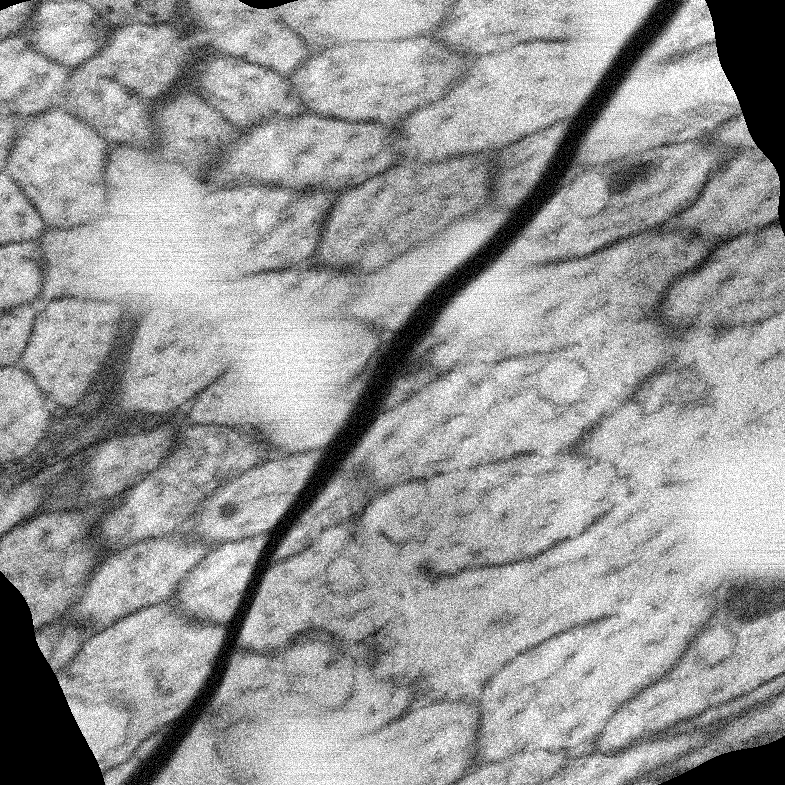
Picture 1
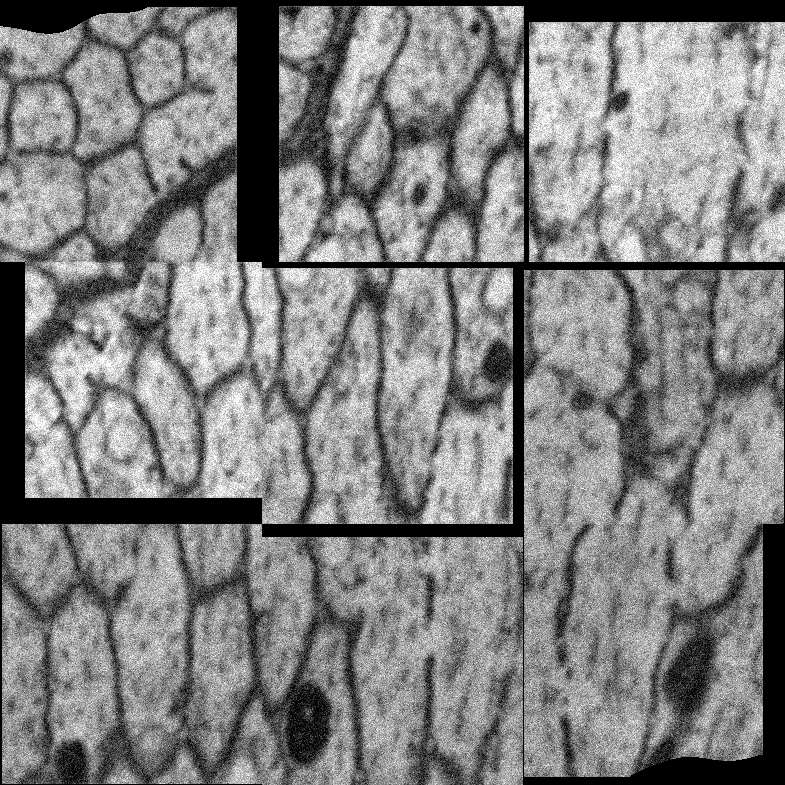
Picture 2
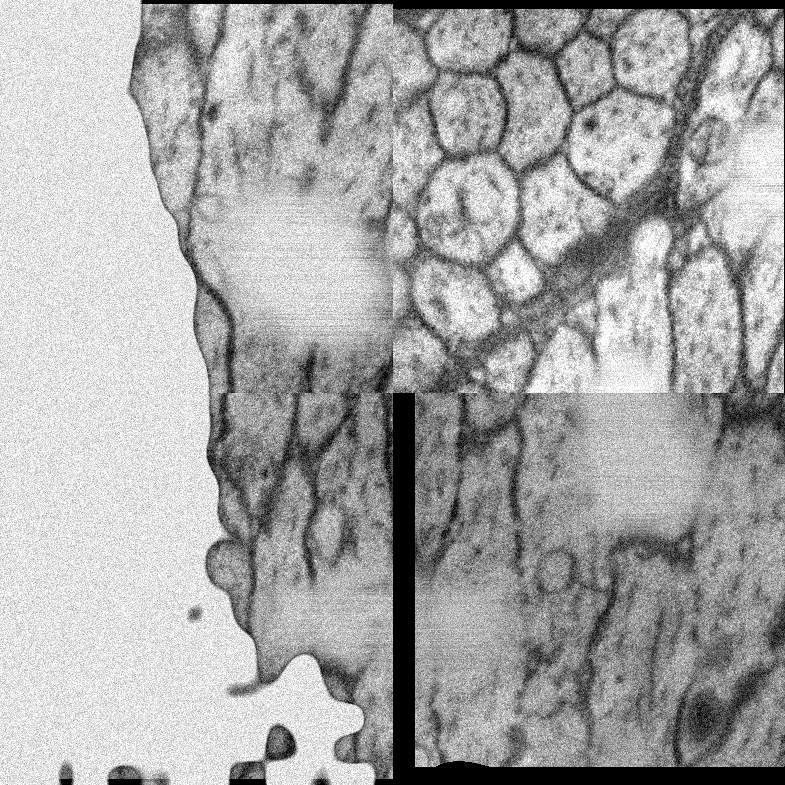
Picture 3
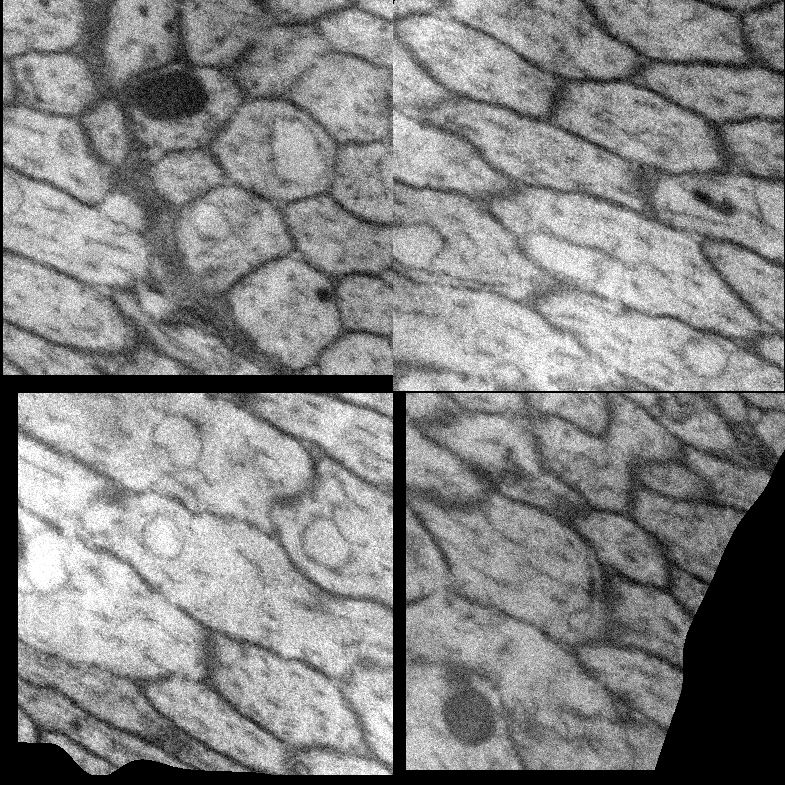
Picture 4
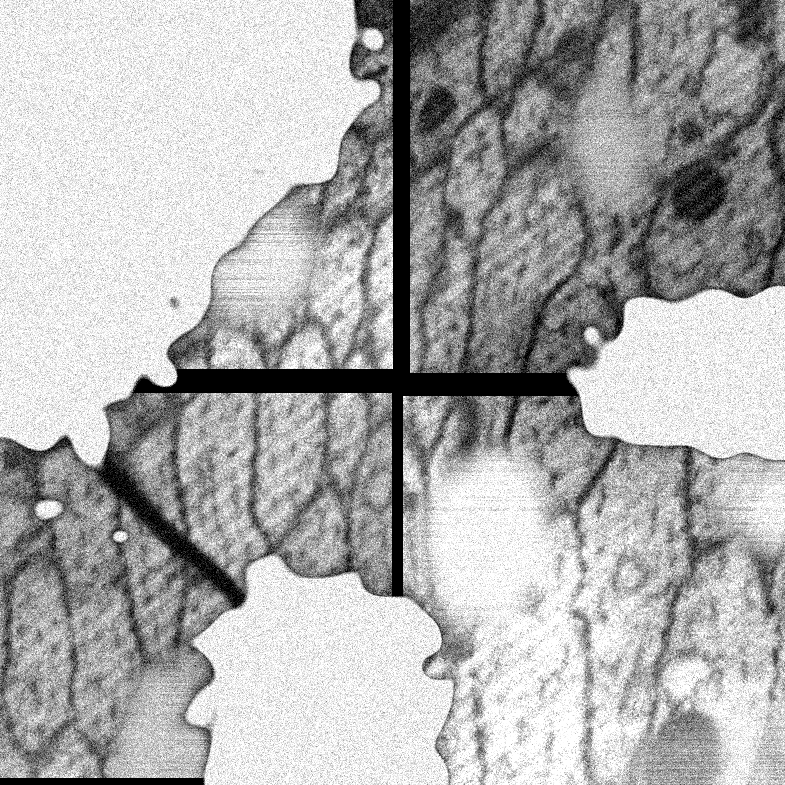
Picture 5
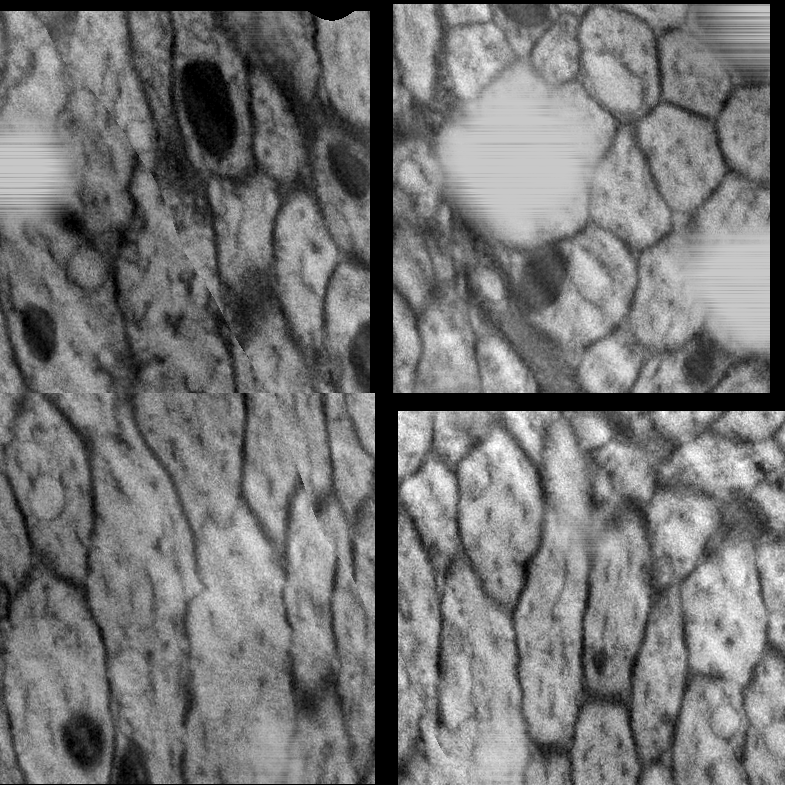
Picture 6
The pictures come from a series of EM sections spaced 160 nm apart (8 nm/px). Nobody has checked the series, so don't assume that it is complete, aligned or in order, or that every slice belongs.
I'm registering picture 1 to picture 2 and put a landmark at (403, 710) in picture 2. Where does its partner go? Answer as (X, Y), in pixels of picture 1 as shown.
(674, 265)

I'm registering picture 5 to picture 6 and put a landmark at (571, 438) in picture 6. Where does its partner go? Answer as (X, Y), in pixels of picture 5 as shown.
(211, 415)

